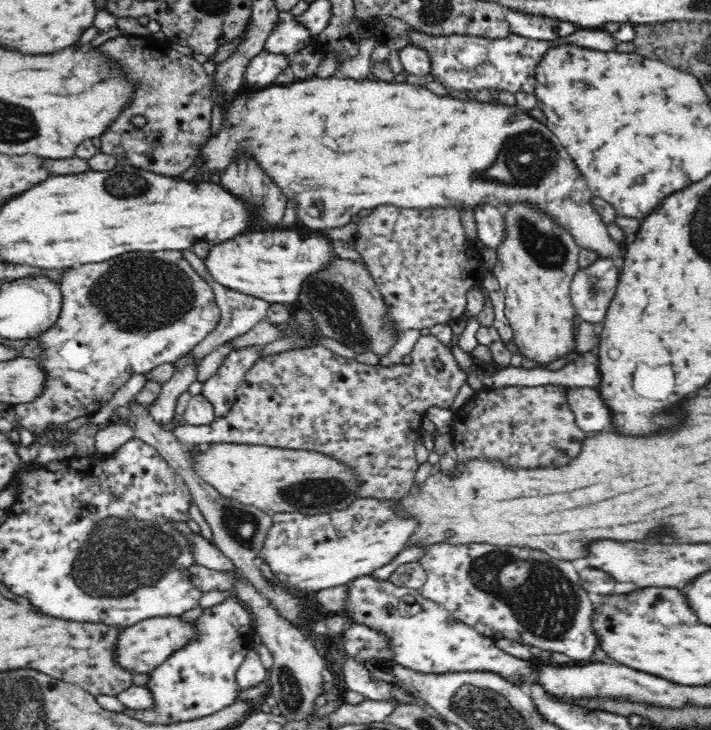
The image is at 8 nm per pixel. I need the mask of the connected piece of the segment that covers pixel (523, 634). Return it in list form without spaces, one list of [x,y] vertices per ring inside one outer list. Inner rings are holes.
[[[436,544],[419,562],[427,575],[420,589],[422,596],[443,606],[454,618],[472,626],[483,636],[495,642],[506,638],[542,651],[566,654],[573,662],[588,660],[596,651],[596,636],[590,628],[590,614],[594,604],[590,601],[589,592],[580,586],[578,572],[570,562],[554,560],[538,550],[498,548],[492,544]]]

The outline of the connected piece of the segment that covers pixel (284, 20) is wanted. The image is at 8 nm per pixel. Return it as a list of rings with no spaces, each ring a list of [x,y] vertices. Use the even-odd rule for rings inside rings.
[[[280,11],[279,22],[280,26],[272,29],[268,36],[264,52],[291,59],[310,45],[310,38],[313,37],[308,29],[294,21],[294,15],[290,11]]]

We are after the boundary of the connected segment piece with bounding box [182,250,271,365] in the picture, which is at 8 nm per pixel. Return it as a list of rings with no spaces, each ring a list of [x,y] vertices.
[[[182,250],[182,254],[184,254],[184,258],[190,262],[190,266],[204,278],[204,280],[207,280],[212,285],[215,300],[220,311],[220,318],[216,328],[214,328],[208,336],[205,336],[204,340],[202,340],[200,344],[197,344],[188,355],[190,361],[196,365],[216,347],[226,344],[226,342],[229,342],[232,338],[246,334],[246,332],[252,330],[261,320],[267,319],[266,312],[268,312],[268,307],[271,304],[259,298],[223,287],[222,284],[215,283],[214,280],[210,279],[208,271],[204,269],[204,262],[202,262],[196,254],[192,254],[190,250]]]

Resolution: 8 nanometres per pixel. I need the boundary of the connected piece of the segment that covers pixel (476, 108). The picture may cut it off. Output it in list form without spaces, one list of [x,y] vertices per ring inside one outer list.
[[[338,74],[335,76],[332,76],[328,78],[328,80],[320,80],[318,77],[312,77],[309,79],[304,80],[296,80],[293,83],[290,83],[290,86],[282,85],[282,86],[276,86],[272,85],[271,87],[268,87],[261,91],[253,91],[250,94],[240,95],[236,96],[229,104],[226,106],[226,114],[222,116],[222,124],[220,127],[220,130],[215,133],[211,134],[210,138],[206,140],[206,144],[202,144],[200,148],[200,152],[198,152],[197,160],[202,158],[202,162],[204,162],[204,172],[206,174],[214,174],[214,172],[224,172],[228,166],[230,166],[230,162],[236,158],[236,156],[240,156],[240,148],[242,150],[246,150],[248,154],[252,154],[254,158],[256,158],[256,162],[262,166],[262,170],[280,186],[280,190],[284,192],[284,196],[288,198],[288,200],[292,200],[294,204],[296,204],[296,212],[298,212],[298,220],[302,222],[304,220],[304,226],[308,226],[308,228],[314,228],[314,231],[321,233],[323,229],[325,228],[334,228],[336,226],[342,226],[348,222],[350,222],[350,218],[352,216],[356,216],[360,210],[364,210],[364,208],[370,210],[373,208],[376,208],[380,205],[391,205],[392,207],[398,207],[398,208],[434,208],[434,207],[442,207],[444,206],[456,206],[458,209],[462,208],[462,206],[465,206],[465,208],[472,208],[474,209],[474,206],[478,206],[478,204],[482,204],[486,202],[486,198],[488,196],[496,196],[498,200],[500,200],[502,206],[506,204],[512,204],[512,202],[529,202],[530,204],[535,204],[537,208],[540,210],[543,210],[543,212],[547,212],[550,216],[553,216],[555,218],[555,221],[558,224],[561,224],[562,228],[565,228],[573,237],[574,240],[579,244],[581,248],[584,248],[586,250],[592,250],[596,252],[598,258],[616,258],[621,255],[622,250],[624,251],[624,244],[618,242],[615,239],[612,239],[610,237],[610,234],[608,233],[608,229],[606,229],[607,224],[604,224],[604,221],[600,218],[600,215],[594,210],[593,204],[590,203],[590,200],[592,200],[592,193],[590,192],[590,189],[586,186],[586,179],[584,179],[584,175],[579,171],[579,169],[576,167],[576,164],[573,162],[571,157],[568,154],[568,151],[562,146],[562,143],[558,139],[555,138],[554,133],[547,127],[547,125],[541,124],[540,122],[536,121],[534,118],[530,117],[528,113],[526,113],[526,110],[523,110],[522,108],[518,107],[508,107],[500,105],[500,103],[480,103],[480,102],[473,102],[470,100],[470,102],[460,102],[460,100],[456,100],[456,98],[450,98],[450,96],[446,96],[446,98],[440,98],[440,96],[436,96],[436,94],[432,94],[430,90],[426,90],[426,88],[422,88],[422,86],[414,86],[414,84],[396,84],[396,82],[370,82],[370,80],[352,80],[352,78],[338,78]]]

